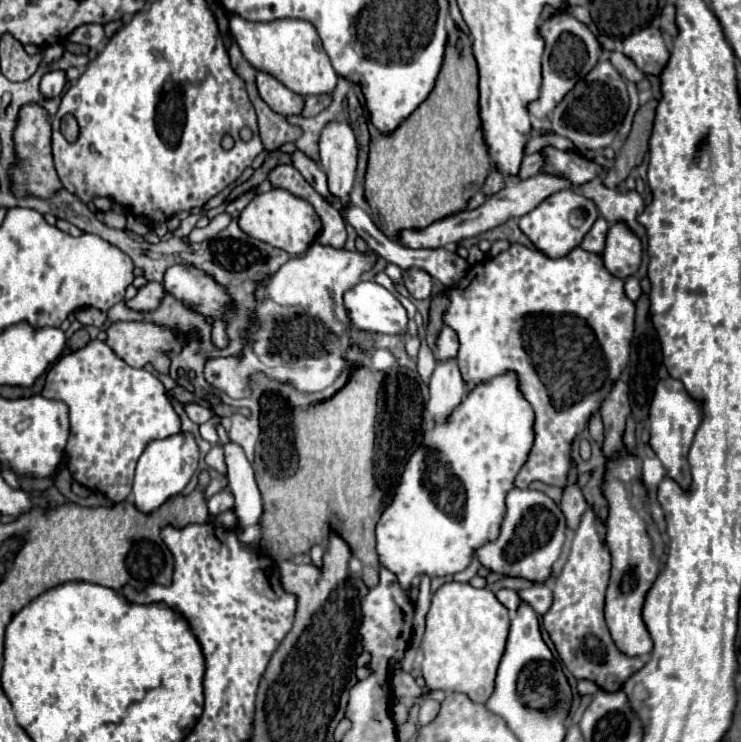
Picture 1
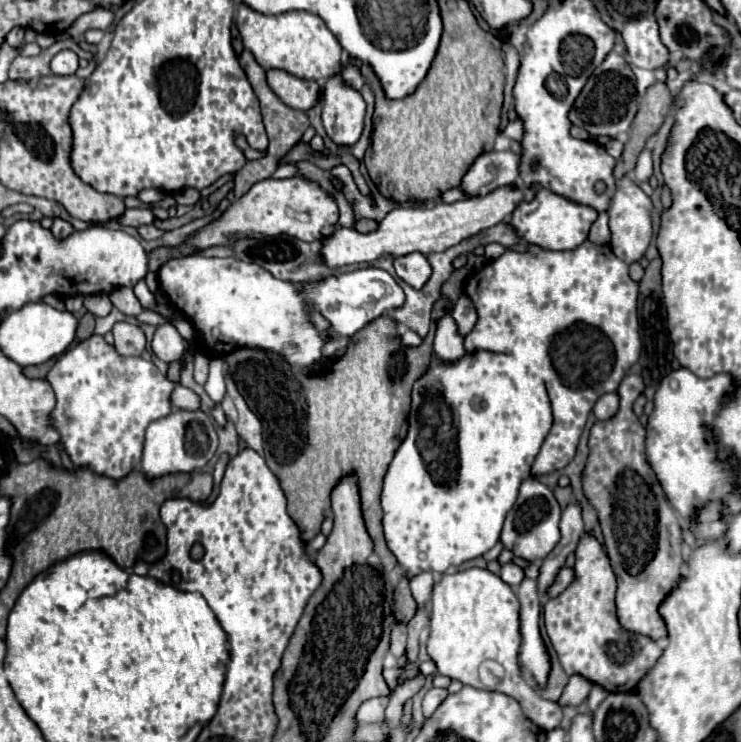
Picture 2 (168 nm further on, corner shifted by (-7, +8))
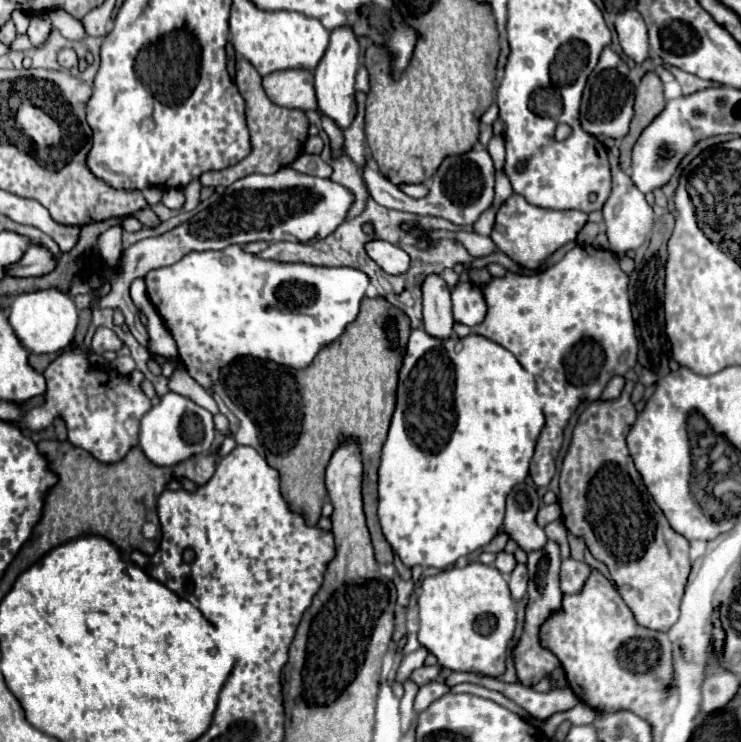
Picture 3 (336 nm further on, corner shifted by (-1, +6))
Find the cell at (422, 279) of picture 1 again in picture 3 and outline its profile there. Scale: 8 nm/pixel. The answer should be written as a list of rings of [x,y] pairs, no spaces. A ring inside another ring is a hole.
[[[374,240],[374,242],[366,244],[366,252],[384,272],[388,272],[392,276],[400,276],[400,274],[408,272],[410,256],[400,246],[392,246],[388,242]]]

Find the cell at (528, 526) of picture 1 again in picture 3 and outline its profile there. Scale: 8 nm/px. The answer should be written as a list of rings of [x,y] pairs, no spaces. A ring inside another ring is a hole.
[[[518,484],[506,502],[506,518],[504,518],[504,532],[524,550],[534,552],[540,550],[548,538],[542,526],[536,522],[536,514],[540,508],[540,498],[532,484]]]

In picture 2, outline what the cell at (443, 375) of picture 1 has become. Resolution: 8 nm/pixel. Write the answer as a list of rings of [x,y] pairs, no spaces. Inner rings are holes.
[[[450,310],[444,312],[442,318],[436,320],[436,334],[434,334],[434,352],[438,354],[438,358],[446,360],[446,362],[454,362],[458,358],[462,358],[464,344],[462,344],[462,336],[458,334],[458,326],[450,314]]]

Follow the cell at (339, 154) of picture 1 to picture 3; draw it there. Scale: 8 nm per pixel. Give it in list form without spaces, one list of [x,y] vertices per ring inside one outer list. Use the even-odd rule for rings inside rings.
[[[336,28],[330,32],[330,46],[322,56],[320,64],[314,70],[314,88],[318,98],[318,110],[322,116],[328,116],[336,122],[342,130],[350,128],[352,120],[356,118],[356,90],[354,90],[354,76],[358,70],[358,52],[360,44],[350,28]]]

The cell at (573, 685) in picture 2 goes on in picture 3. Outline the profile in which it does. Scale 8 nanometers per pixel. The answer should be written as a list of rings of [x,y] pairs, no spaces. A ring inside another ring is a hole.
[[[452,672],[446,678],[448,686],[460,684],[460,682],[472,682],[472,684],[482,684],[486,688],[498,690],[502,692],[506,698],[514,700],[518,706],[522,706],[530,716],[544,720],[556,712],[566,712],[570,708],[574,708],[580,700],[578,696],[572,692],[570,686],[566,688],[554,688],[552,692],[534,692],[528,686],[522,684],[506,684],[500,678],[484,678],[478,674],[466,674],[466,672]]]

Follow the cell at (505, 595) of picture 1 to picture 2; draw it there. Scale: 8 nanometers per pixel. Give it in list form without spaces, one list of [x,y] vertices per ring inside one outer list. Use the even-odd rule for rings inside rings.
[[[508,562],[502,566],[502,572],[500,572],[500,578],[510,584],[510,586],[518,586],[522,580],[524,580],[524,570],[520,566],[516,566],[514,562]]]

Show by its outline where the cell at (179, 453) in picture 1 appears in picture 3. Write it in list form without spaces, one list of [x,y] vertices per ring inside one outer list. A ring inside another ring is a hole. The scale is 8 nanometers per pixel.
[[[168,392],[160,398],[156,406],[150,408],[150,412],[142,418],[140,424],[140,448],[144,456],[156,464],[156,466],[176,466],[188,456],[194,454],[206,454],[214,442],[214,422],[212,414],[192,400]]]

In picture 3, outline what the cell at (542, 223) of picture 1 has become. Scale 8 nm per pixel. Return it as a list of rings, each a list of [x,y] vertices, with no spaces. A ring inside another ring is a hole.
[[[512,194],[498,210],[496,224],[492,228],[490,238],[494,244],[506,252],[514,262],[524,264],[526,268],[538,268],[544,258],[548,258],[552,252],[556,252],[566,242],[576,240],[578,232],[588,222],[588,214],[580,210],[550,210],[530,204],[524,196]]]

